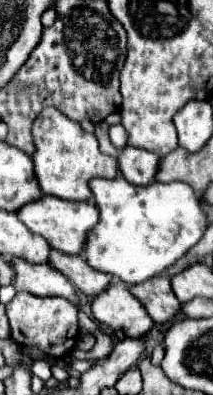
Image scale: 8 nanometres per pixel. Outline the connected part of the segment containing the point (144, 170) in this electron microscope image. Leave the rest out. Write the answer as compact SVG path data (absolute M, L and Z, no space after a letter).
M126 147L120 151L120 173L134 185L150 185L156 181L160 169L160 157L136 147Z

